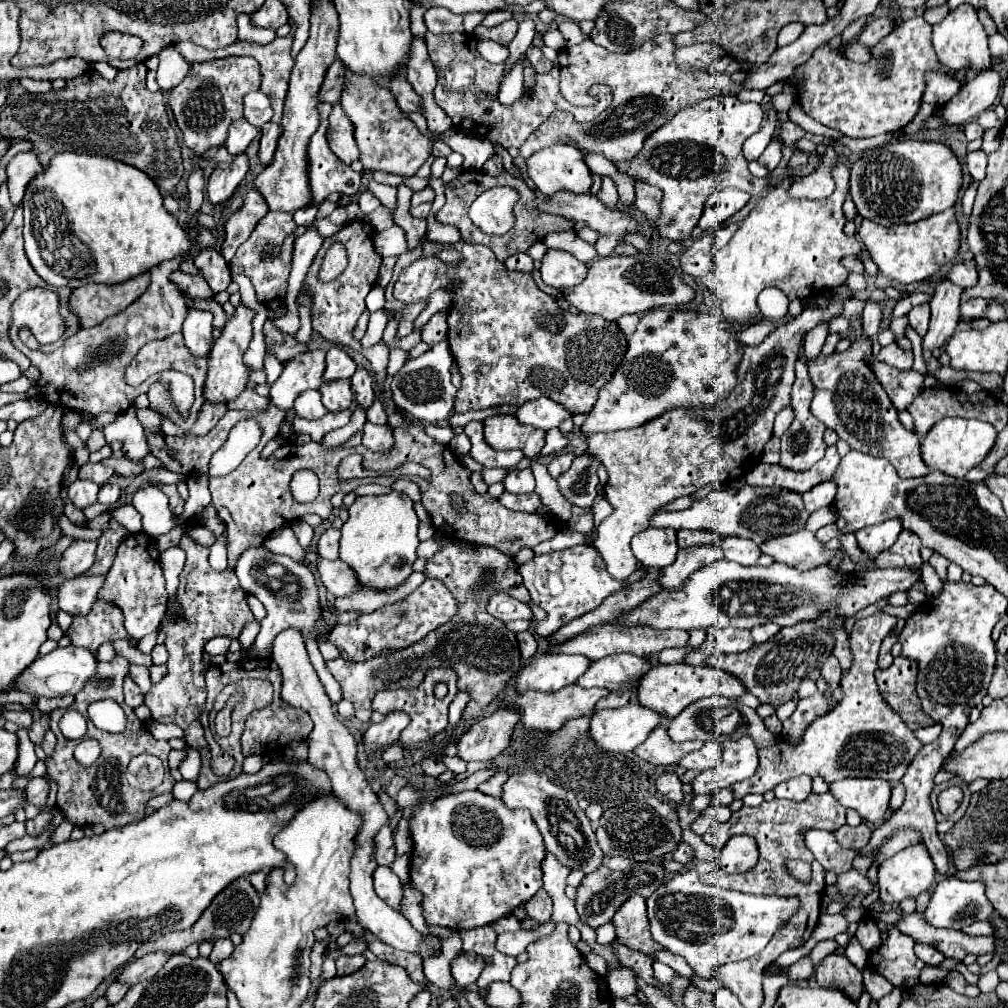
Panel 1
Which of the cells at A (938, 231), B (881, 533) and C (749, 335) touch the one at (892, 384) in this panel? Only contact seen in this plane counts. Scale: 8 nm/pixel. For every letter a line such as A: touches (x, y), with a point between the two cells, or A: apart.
A: apart
B: apart
C: apart

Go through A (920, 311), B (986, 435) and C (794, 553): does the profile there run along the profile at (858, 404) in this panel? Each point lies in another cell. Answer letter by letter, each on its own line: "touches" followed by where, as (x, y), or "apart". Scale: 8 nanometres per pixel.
A: apart
B: touches (921, 457)
C: apart

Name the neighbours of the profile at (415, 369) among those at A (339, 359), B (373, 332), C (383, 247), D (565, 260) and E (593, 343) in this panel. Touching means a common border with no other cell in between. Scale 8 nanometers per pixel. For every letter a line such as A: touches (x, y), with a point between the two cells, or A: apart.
A: apart
B: apart
C: apart
D: apart
E: touches (450, 353)

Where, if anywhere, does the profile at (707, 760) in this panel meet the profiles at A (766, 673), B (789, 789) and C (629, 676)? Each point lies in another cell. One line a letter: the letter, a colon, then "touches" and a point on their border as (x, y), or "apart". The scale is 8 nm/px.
A: apart
B: apart
C: apart

